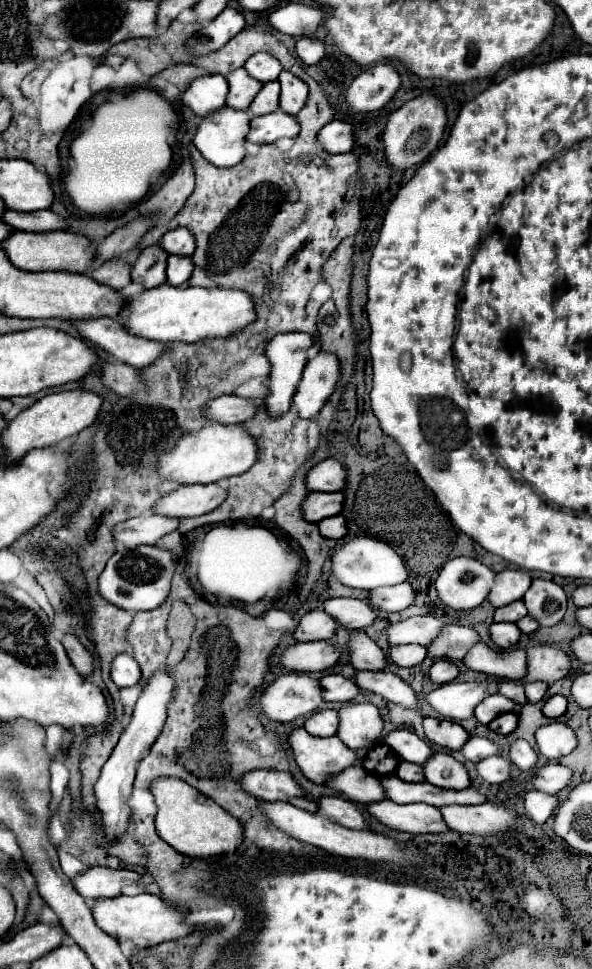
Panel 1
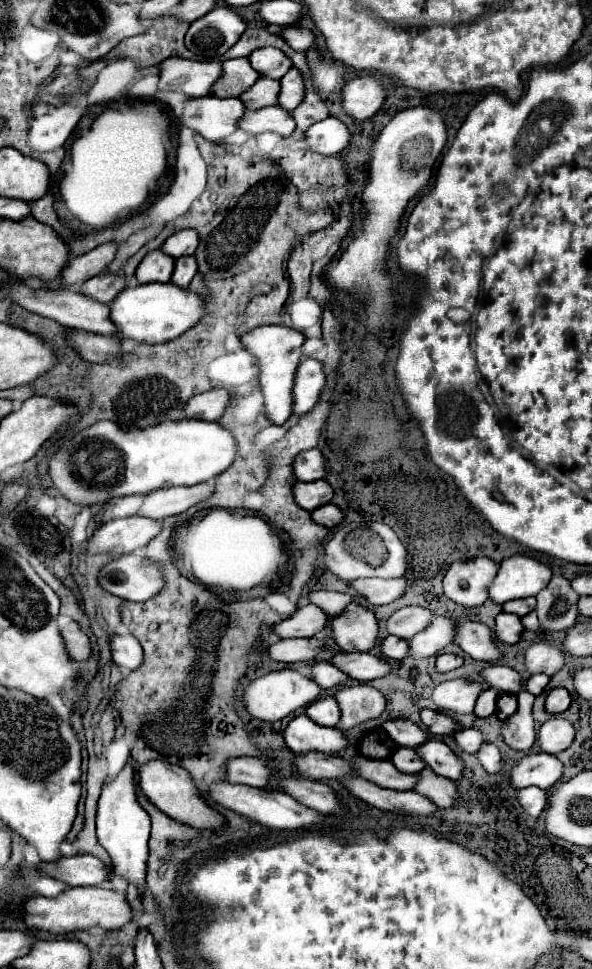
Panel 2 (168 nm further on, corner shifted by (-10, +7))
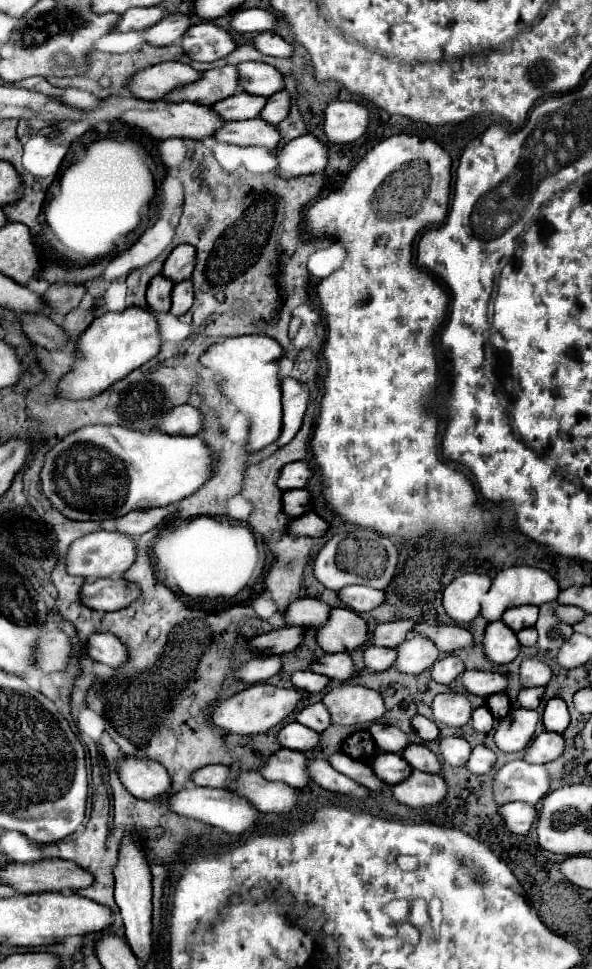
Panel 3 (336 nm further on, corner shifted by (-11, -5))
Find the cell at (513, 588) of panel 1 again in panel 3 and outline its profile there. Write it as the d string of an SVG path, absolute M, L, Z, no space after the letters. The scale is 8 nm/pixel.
M512 566L512 568L506 568L502 570L494 582L492 582L492 588L484 594L482 598L482 616L492 622L492 620L498 620L508 608L514 608L514 606L524 606L524 604L534 604L534 606L540 606L544 602L552 602L558 598L558 584L556 580L540 570L540 568L532 568L532 566Z

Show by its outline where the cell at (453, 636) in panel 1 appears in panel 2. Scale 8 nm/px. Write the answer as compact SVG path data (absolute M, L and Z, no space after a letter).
M437 616L431 620L431 626L409 640L409 654L415 658L429 658L433 654L439 654L449 642L453 642L453 636L455 622L451 618Z

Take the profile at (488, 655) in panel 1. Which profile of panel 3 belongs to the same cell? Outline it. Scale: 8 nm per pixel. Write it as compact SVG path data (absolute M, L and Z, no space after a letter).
M416 624L416 632L432 638L436 646L442 652L456 652L462 648L472 648L474 646L474 636L462 628L462 626L428 626L428 624Z

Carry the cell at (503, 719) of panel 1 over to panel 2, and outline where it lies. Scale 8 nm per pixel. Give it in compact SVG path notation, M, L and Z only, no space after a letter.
M499 694L499 702L497 702L497 718L499 720L507 720L509 716L513 716L517 710L517 698L513 694Z

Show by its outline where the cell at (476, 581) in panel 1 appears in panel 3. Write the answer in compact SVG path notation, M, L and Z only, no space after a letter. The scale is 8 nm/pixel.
M464 574L454 578L444 590L444 608L456 622L472 622L480 614L480 598L492 580L484 574Z

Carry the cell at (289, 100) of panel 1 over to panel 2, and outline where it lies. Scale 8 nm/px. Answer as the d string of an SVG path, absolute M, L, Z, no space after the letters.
M291 68L283 78L281 78L281 92L279 92L279 106L285 108L287 112L295 110L299 102L303 100L303 78L301 72Z

